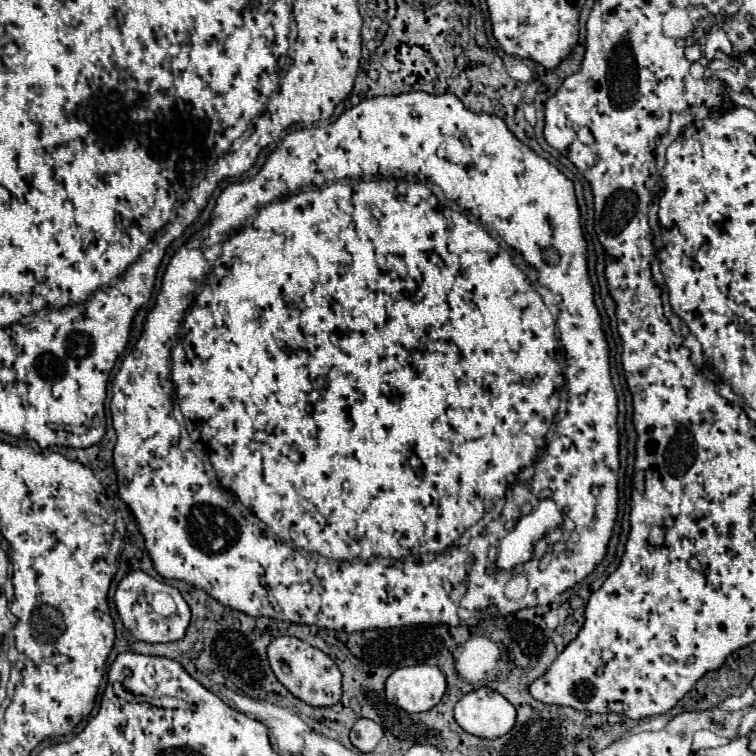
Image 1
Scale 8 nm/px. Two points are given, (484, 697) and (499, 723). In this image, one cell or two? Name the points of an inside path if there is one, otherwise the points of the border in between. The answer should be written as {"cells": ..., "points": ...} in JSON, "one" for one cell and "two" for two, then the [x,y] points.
{"cells":"one","points":[[495,710]]}

